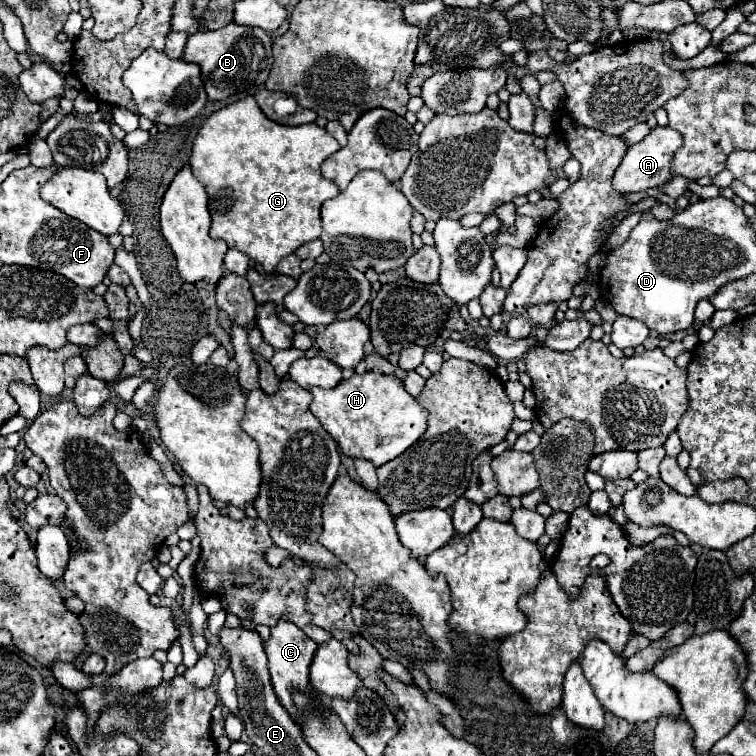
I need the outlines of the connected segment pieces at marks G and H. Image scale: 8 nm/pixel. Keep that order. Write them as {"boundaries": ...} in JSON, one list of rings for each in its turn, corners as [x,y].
{"boundaries":[[[[253,96],[233,102],[213,112],[195,136],[193,152],[189,158],[195,178],[205,186],[209,194],[209,212],[213,218],[211,236],[227,242],[229,248],[241,250],[251,256],[265,272],[273,272],[281,258],[293,254],[299,246],[319,238],[321,234],[321,204],[327,198],[335,198],[339,188],[335,182],[321,176],[321,162],[335,154],[341,146],[333,136],[317,124],[283,126],[269,120]]],[[[353,374],[331,390],[313,388],[311,412],[335,438],[341,452],[351,458],[365,458],[375,466],[401,456],[427,430],[427,410],[405,390],[403,380],[393,374]]]]}

